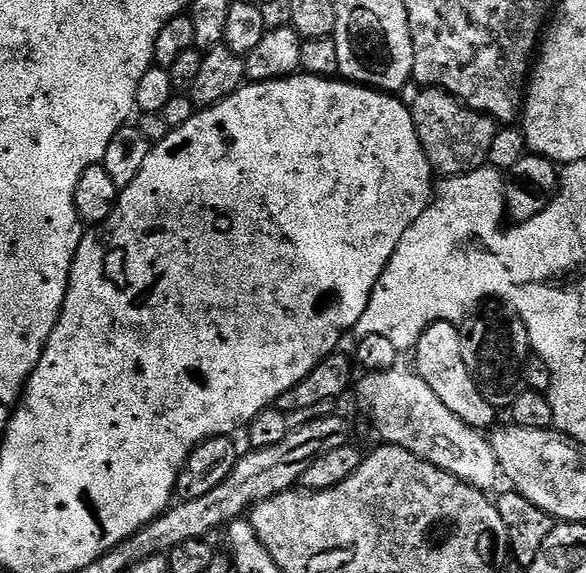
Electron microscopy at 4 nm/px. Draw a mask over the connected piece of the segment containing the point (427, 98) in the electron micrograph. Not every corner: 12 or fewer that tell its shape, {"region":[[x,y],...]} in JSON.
{"region":[[440,87],[409,106],[432,172],[484,166],[497,124]]}

